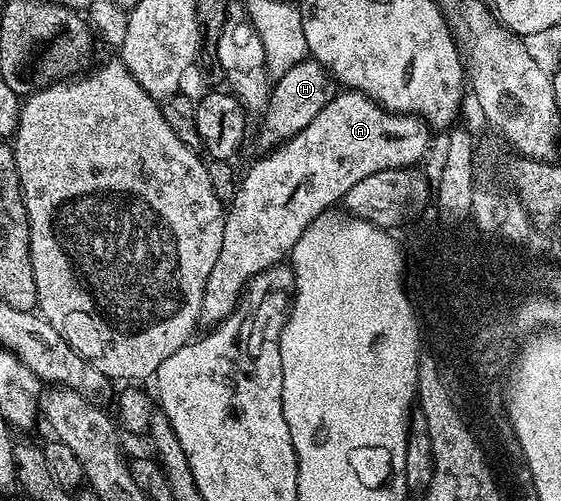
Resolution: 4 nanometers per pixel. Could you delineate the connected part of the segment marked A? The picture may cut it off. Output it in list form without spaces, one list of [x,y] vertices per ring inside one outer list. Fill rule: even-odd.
[[[344,89],[337,93],[314,117],[310,125],[280,146],[261,154],[261,159],[239,180],[236,195],[227,204],[222,229],[222,250],[210,277],[206,277],[205,292],[199,322],[218,325],[238,305],[244,287],[266,269],[277,266],[280,259],[289,254],[292,246],[306,233],[306,229],[320,215],[341,202],[347,191],[353,189],[372,173],[398,167],[415,166],[425,155],[430,145],[432,129],[427,122],[414,113],[395,112],[384,108],[363,91]]]

